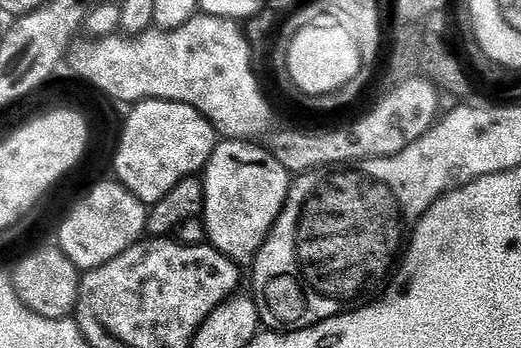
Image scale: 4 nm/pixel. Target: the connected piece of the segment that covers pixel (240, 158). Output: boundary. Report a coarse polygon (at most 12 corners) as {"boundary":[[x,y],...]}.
{"boundary":[[218,142],[203,172],[208,246],[252,264],[291,172],[264,147]]}

